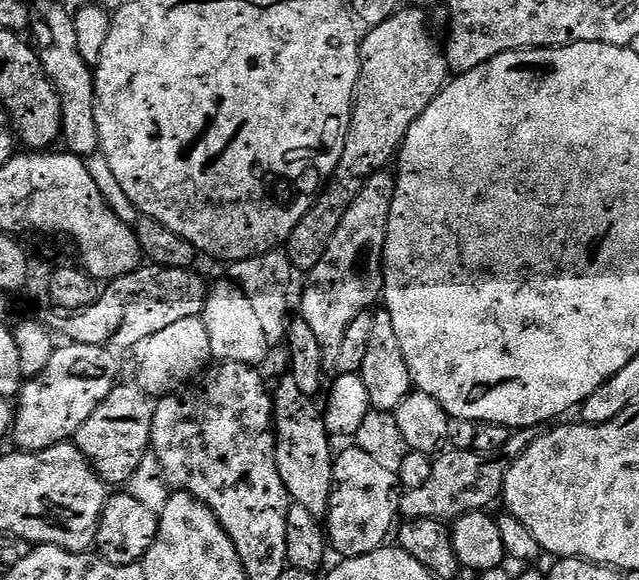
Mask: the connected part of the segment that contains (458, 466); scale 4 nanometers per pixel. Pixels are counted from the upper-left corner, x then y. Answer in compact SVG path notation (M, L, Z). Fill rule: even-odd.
M519 428L514 431L509 444L502 454L492 458L482 458L473 448L467 450L448 449L432 461L431 475L425 484L416 490L408 490L401 498L401 514L404 519L438 518L440 522L454 523L466 514L478 514L486 511L487 506L498 503L503 496L503 485L507 469L516 458L520 458L540 436L535 428Z

